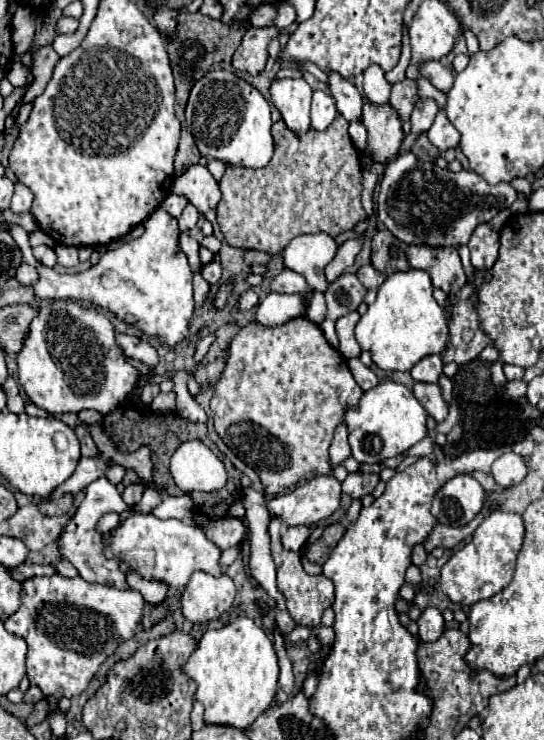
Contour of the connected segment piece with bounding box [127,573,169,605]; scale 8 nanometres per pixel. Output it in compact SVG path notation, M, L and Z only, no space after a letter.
M127 573L127 583L131 589L139 591L143 595L143 599L151 605L157 605L161 603L165 597L167 597L167 585L165 583L159 583L159 581L147 581L147 579L141 579L137 573Z

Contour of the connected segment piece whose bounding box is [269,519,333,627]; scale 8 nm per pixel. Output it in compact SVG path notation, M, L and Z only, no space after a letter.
M271 519L269 535L271 535L271 553L275 559L275 567L277 567L277 589L279 589L279 593L283 593L287 613L293 617L295 623L305 625L305 627L317 627L321 623L323 611L327 607L331 607L331 603L333 603L333 583L323 575L305 573L305 569L299 561L299 553L285 551L281 547L281 535L285 531L287 531L287 525L281 519Z

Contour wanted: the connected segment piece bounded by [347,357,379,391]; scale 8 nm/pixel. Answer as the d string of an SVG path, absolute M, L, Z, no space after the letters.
M353 357L353 359L349 359L347 363L349 363L349 369L351 369L355 381L359 383L359 387L361 387L363 391L373 389L373 387L379 383L379 381L377 381L377 375L375 375L369 367L365 367L359 357Z

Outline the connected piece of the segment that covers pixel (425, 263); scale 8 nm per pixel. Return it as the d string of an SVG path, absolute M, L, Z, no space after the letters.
M411 245L407 249L409 265L423 269L431 275L435 287L453 297L465 283L465 271L455 247L429 247L429 245Z

